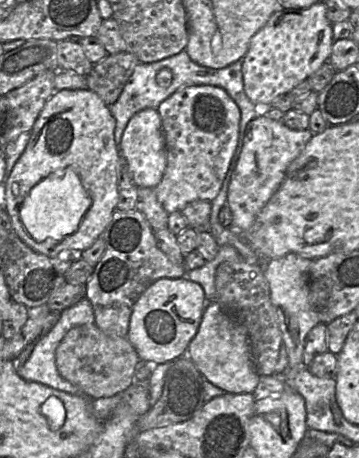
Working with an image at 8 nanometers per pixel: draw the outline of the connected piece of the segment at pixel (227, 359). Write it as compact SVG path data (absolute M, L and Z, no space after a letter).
M217 300L207 303L198 332L186 354L203 378L225 393L259 394L261 376L255 367L246 330Z

